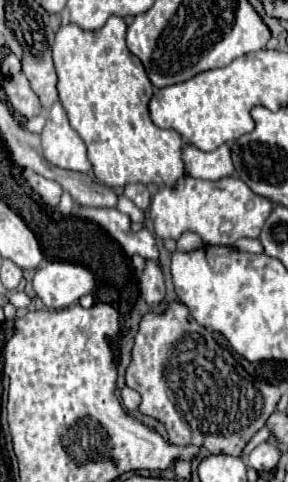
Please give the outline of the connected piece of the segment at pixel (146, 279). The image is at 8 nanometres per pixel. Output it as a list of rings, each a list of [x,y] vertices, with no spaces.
[[[147,260],[147,266],[141,272],[139,280],[141,280],[141,298],[149,306],[161,304],[161,300],[165,298],[165,280],[163,280],[163,272],[159,270],[159,266]]]

